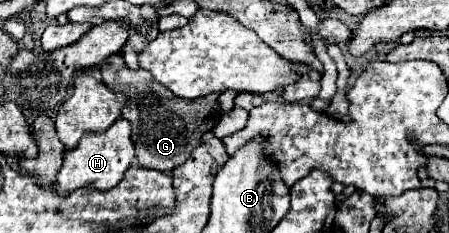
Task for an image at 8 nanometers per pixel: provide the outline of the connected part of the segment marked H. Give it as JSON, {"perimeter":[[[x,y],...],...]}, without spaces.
{"perimeter":[[[117,118],[105,132],[83,134],[81,142],[73,150],[65,152],[65,160],[53,188],[59,194],[67,194],[83,186],[109,190],[123,178],[125,170],[133,164],[133,160],[135,160],[135,144],[131,142],[131,122],[127,122],[125,118]]]}

